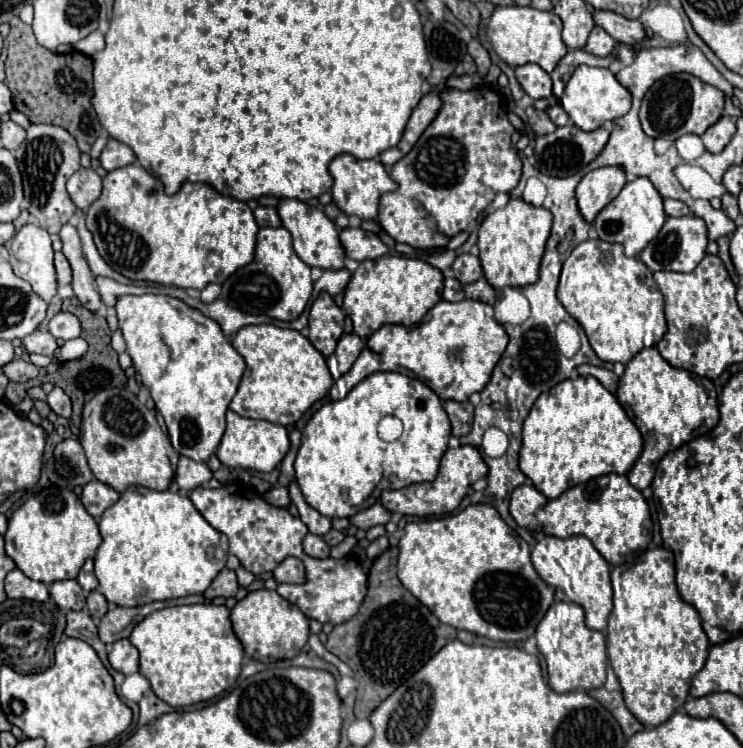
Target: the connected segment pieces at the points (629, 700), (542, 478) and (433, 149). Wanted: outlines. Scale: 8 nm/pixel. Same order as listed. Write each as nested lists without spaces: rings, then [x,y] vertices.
[[[665,547],[647,549],[643,561],[627,563],[611,569],[613,583],[613,611],[607,625],[607,655],[609,663],[619,677],[627,709],[645,725],[657,727],[665,723],[689,697],[691,679],[707,661],[709,639],[703,631],[701,617],[693,605],[685,603],[675,585],[675,559]]]
[[[585,375],[557,383],[547,393],[541,393],[541,397],[535,401],[533,409],[529,411],[523,423],[523,447],[519,453],[519,467],[547,499],[555,499],[569,487],[585,483],[593,477],[607,473],[629,473],[629,469],[641,455],[641,449],[641,433],[629,419],[625,409],[595,377]]]
[[[487,85],[469,91],[443,89],[441,101],[443,105],[429,129],[425,129],[417,145],[413,145],[413,149],[393,165],[389,175],[399,187],[393,193],[385,193],[379,205],[379,225],[397,243],[407,243],[419,249],[445,247],[453,235],[467,231],[467,227],[491,205],[495,195],[509,193],[517,187],[523,169],[519,151],[511,143],[515,127],[507,119],[505,99],[497,91]]]

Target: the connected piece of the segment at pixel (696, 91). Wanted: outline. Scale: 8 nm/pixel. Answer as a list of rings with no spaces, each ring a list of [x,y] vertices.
[[[677,73],[653,83],[653,87],[643,97],[639,119],[641,119],[643,131],[653,139],[663,137],[663,139],[675,141],[687,133],[701,135],[705,133],[707,127],[717,123],[719,117],[723,115],[723,99],[725,95],[719,89],[703,83],[701,79],[689,73]]]

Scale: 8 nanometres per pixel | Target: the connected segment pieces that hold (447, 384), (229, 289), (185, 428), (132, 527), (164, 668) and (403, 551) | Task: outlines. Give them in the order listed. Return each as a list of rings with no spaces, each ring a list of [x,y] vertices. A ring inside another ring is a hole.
[[[463,299],[459,303],[439,301],[427,315],[411,327],[403,325],[383,325],[367,341],[381,341],[381,347],[375,343],[375,351],[365,347],[351,371],[341,375],[330,389],[331,400],[343,399],[359,381],[377,371],[413,371],[417,377],[427,381],[427,385],[445,401],[467,401],[471,393],[481,391],[493,367],[507,347],[507,333],[501,323],[493,317],[493,307],[481,301]]]
[[[263,227],[257,233],[257,247],[255,247],[255,259],[237,269],[229,279],[223,283],[221,299],[243,313],[253,315],[267,315],[281,321],[293,321],[297,319],[313,291],[311,281],[311,267],[305,265],[291,245],[291,235],[285,227]]]
[[[125,295],[117,299],[117,317],[133,367],[149,387],[179,455],[207,461],[225,433],[225,413],[245,371],[243,357],[221,333],[217,321],[169,295]]]
[[[129,487],[119,501],[111,505],[99,521],[103,543],[94,557],[94,573],[99,590],[109,603],[121,607],[139,607],[151,601],[165,601],[203,593],[227,563],[227,537],[213,529],[181,491],[153,491],[147,487]]]
[[[211,603],[163,607],[137,623],[129,641],[139,649],[139,671],[149,679],[155,695],[173,707],[195,705],[221,695],[237,681],[245,655],[231,627],[229,609]]]
[[[485,503],[469,505],[463,511],[441,519],[407,523],[405,535],[399,541],[397,573],[403,587],[427,605],[441,623],[493,641],[529,639],[555,597],[555,589],[537,575],[531,563],[529,545],[499,517],[491,505]]]

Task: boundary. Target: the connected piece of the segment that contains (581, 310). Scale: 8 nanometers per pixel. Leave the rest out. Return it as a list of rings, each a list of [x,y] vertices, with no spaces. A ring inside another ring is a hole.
[[[583,241],[579,243],[571,255],[565,259],[561,269],[561,281],[557,287],[557,299],[563,303],[565,311],[577,319],[583,331],[589,337],[589,343],[601,361],[609,363],[627,363],[633,355],[637,355],[643,347],[651,347],[661,341],[667,331],[665,311],[663,311],[663,295],[653,281],[653,273],[641,259],[631,259],[623,253],[623,245],[607,243],[607,241]]]

